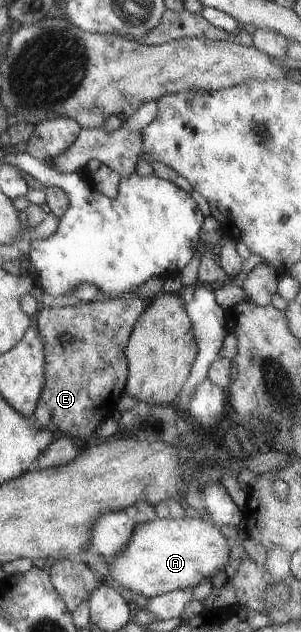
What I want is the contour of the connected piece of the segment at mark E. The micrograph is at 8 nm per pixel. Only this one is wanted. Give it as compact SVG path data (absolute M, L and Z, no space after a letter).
M100 295L88 302L82 301L80 306L40 306L36 310L32 323L36 326L44 346L44 386L30 417L36 428L44 428L51 433L58 430L68 438L83 444L102 422L111 418L116 400L123 393L127 376L124 346L132 326L147 305L138 296L114 298L110 295Z

